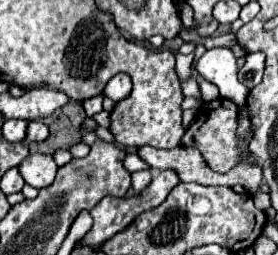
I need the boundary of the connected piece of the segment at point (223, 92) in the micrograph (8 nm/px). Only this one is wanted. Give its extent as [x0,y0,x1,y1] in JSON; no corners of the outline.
[196,47,248,107]

